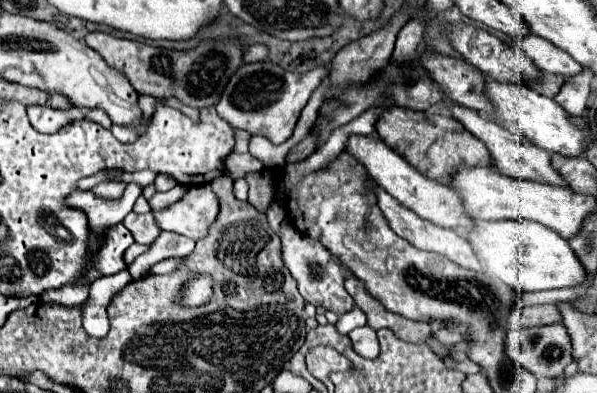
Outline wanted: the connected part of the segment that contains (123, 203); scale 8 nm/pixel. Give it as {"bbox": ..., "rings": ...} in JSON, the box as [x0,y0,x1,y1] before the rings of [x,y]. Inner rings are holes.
{"bbox":[65,182,143,252],"rings":[[[131,182],[131,184],[127,184],[125,194],[121,198],[117,198],[117,200],[97,198],[89,190],[85,190],[85,192],[71,192],[65,198],[65,204],[69,208],[77,208],[77,210],[87,214],[91,229],[90,244],[93,252],[101,244],[105,230],[109,226],[113,226],[113,224],[119,224],[133,210],[133,204],[135,204],[137,196],[141,194],[141,190],[143,188],[139,184]]]}

